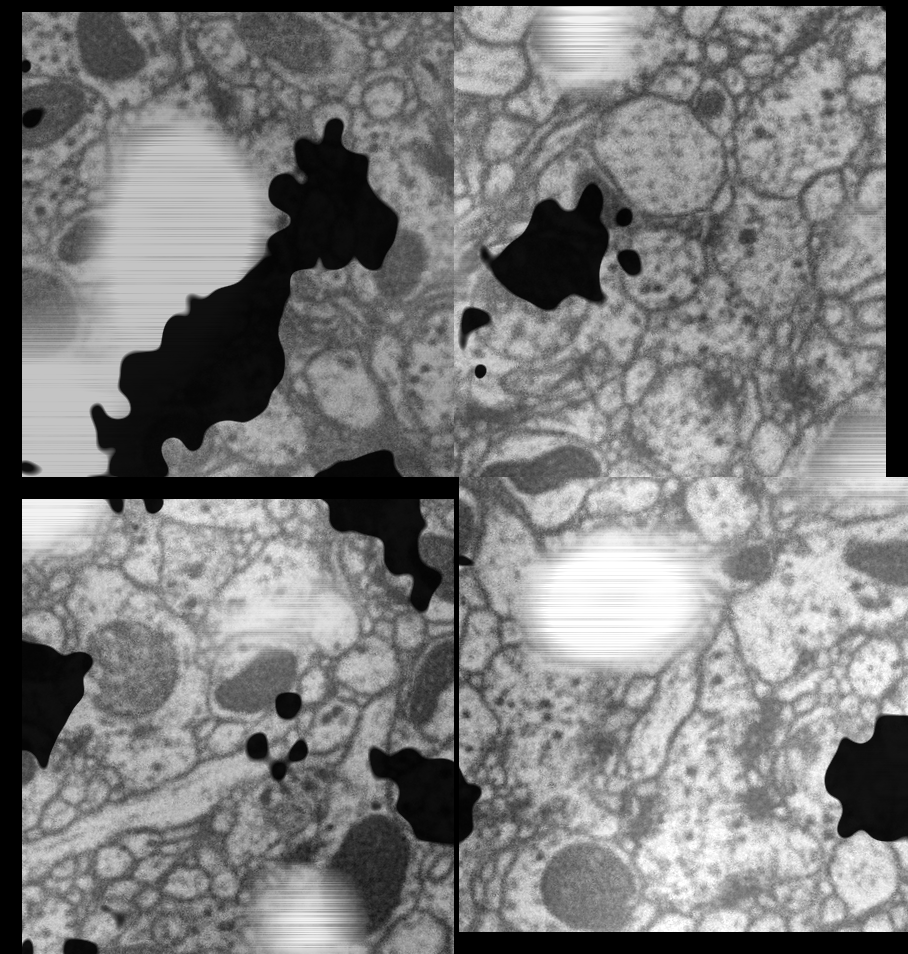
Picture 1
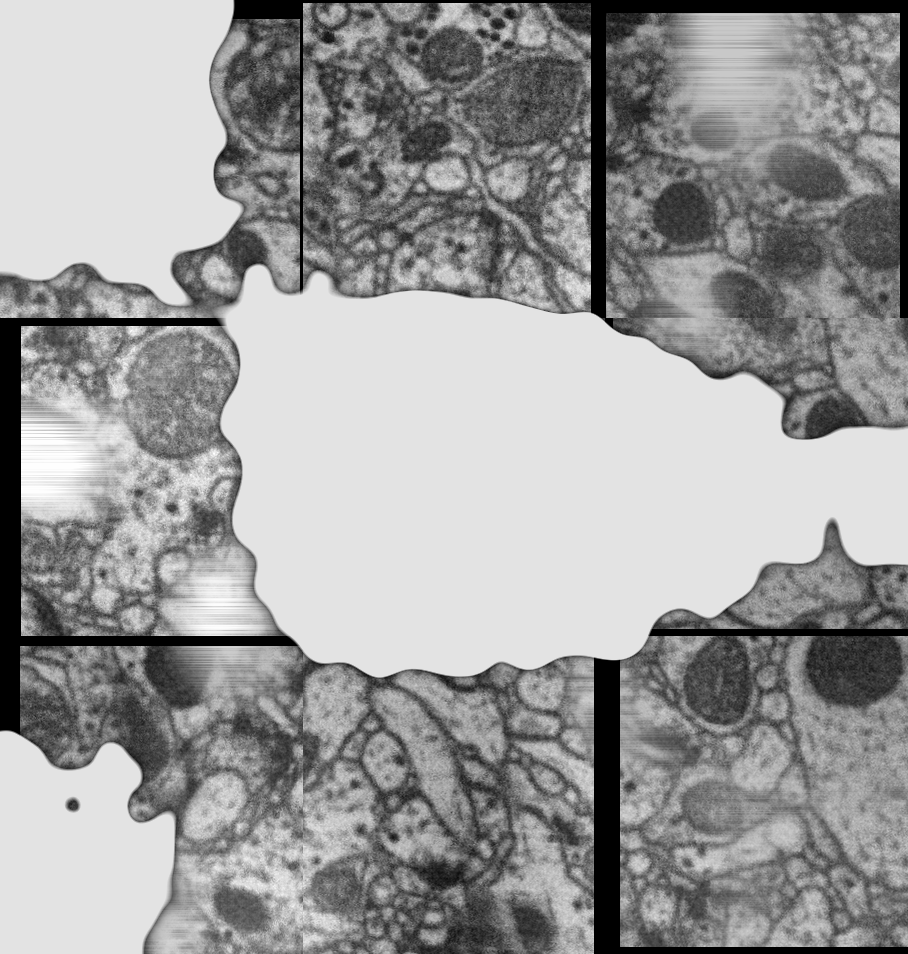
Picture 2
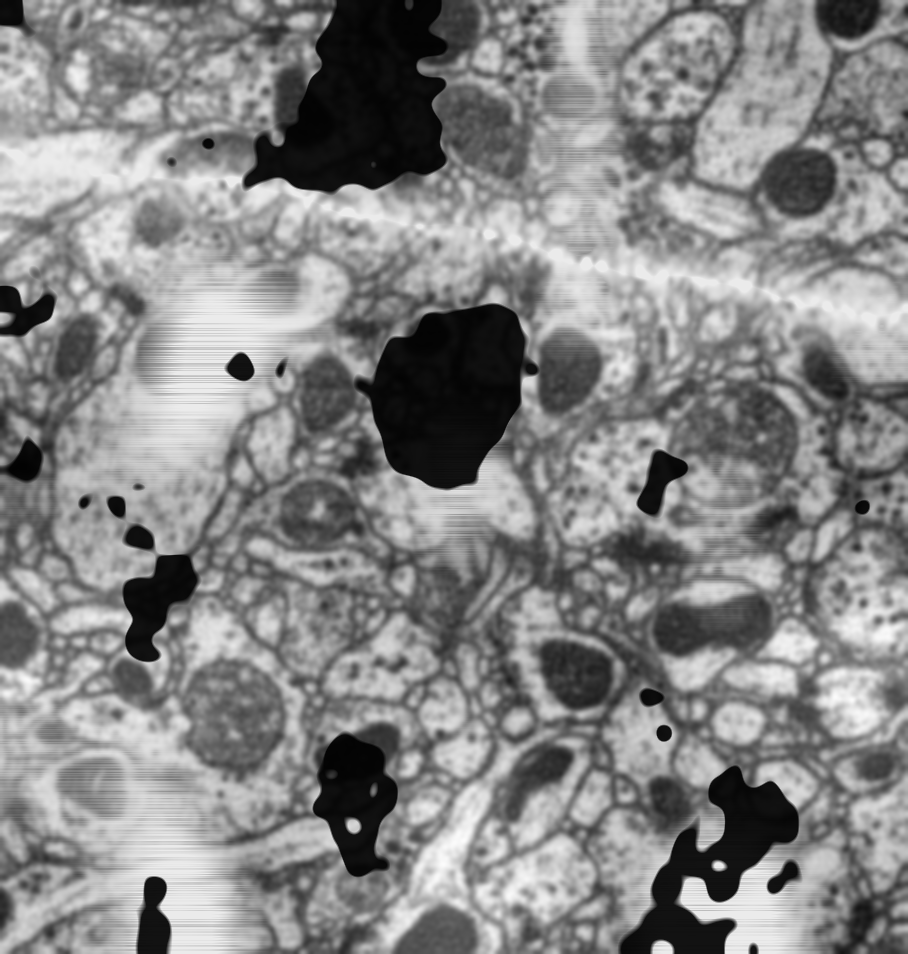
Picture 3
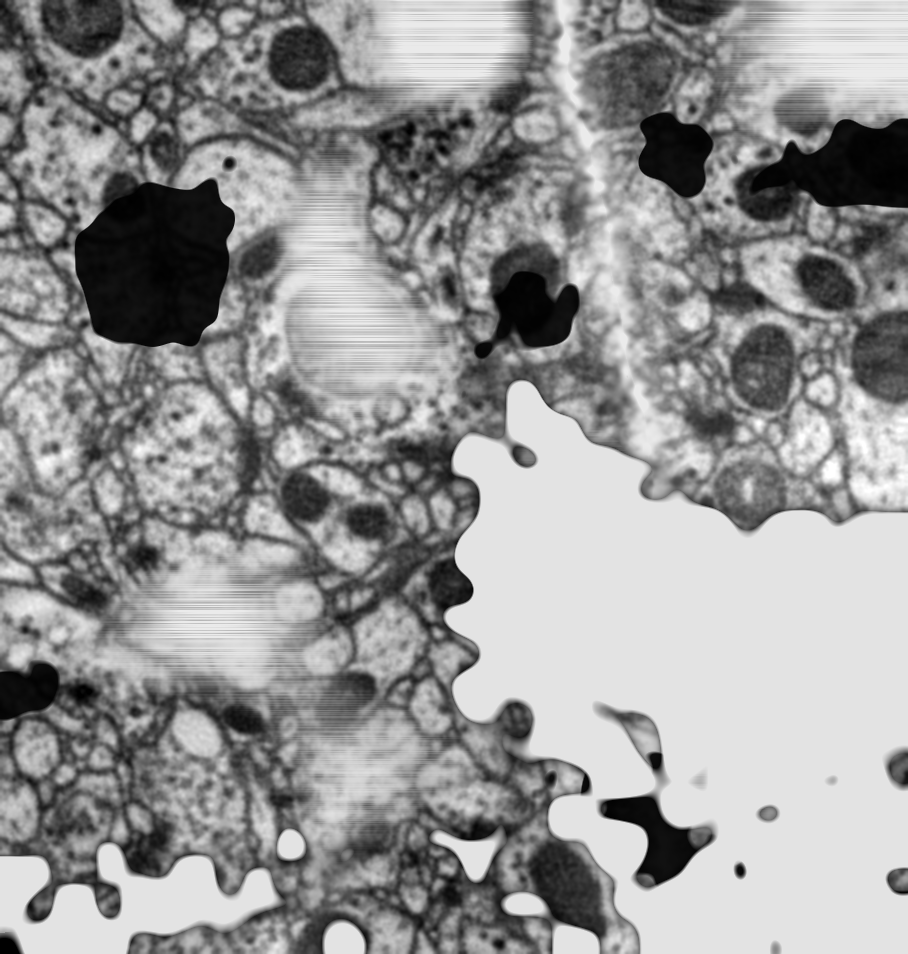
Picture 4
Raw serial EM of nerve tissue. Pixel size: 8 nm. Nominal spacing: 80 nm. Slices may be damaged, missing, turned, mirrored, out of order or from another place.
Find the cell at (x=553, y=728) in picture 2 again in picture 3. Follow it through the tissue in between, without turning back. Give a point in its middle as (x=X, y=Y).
(x=466, y=757)

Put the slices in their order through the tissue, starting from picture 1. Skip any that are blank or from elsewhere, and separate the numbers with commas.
1, 3, 4, 2

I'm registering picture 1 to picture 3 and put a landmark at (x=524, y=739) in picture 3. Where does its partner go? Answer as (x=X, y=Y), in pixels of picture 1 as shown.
(x=420, y=643)

